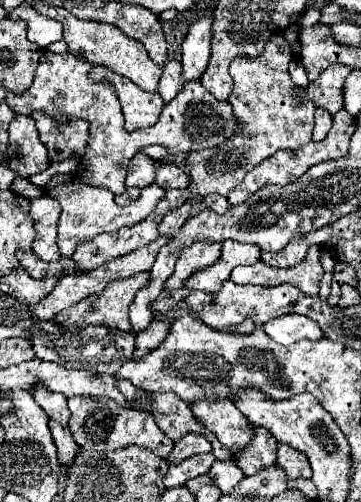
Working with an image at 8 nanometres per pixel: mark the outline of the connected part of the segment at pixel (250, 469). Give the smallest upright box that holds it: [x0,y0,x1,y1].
[234,427,276,475]

